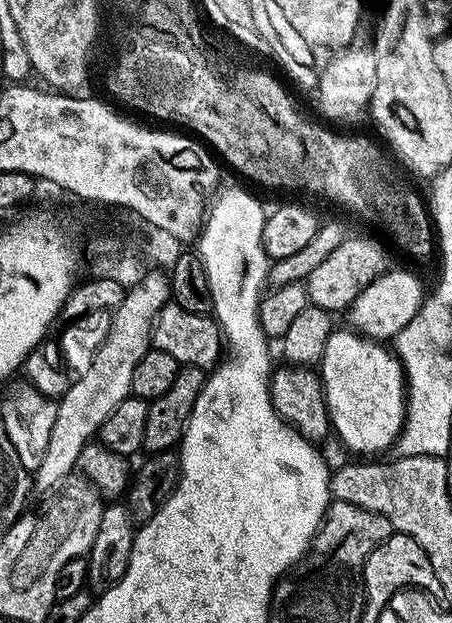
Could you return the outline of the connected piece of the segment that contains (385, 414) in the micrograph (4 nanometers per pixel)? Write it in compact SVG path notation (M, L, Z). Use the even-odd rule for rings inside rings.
M354 330L331 331L326 339L320 361L322 395L326 402L326 414L330 418L333 435L339 436L354 452L376 452L390 447L402 431L406 415L407 389L404 387L402 361L376 339L369 339Z

